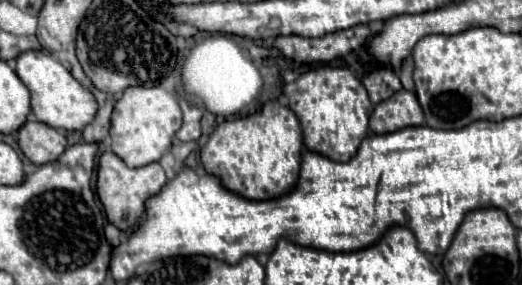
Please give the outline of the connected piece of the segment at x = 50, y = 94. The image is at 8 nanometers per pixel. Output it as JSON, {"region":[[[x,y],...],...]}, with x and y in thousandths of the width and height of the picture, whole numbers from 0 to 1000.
{"region":[[[54,179],[42,186],[31,207],[34,235],[31,256],[46,284],[46,298],[57,312],[61,333],[61,396],[73,425],[123,460],[157,460],[165,439],[172,439],[188,396],[188,354],[184,340],[157,305],[134,249],[115,228],[96,186],[84,179]]]}

